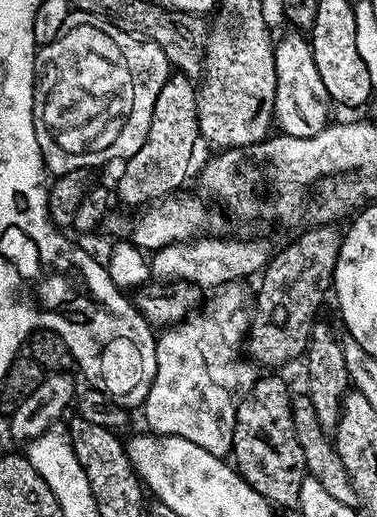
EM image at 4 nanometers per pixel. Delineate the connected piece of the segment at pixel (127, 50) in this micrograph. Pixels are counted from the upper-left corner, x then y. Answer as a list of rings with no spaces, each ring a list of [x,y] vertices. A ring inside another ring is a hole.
[[[95,18],[93,23],[95,35],[110,43],[116,53],[117,62],[128,65],[128,69],[130,69],[130,73],[132,73],[132,77],[136,81],[136,91],[132,95],[134,97],[134,109],[132,109],[130,125],[126,125],[126,129],[122,131],[120,139],[110,149],[106,149],[104,153],[92,153],[92,159],[90,159],[90,157],[72,157],[72,155],[64,153],[62,149],[58,149],[56,143],[52,141],[52,137],[46,133],[46,129],[42,125],[42,115],[34,115],[36,141],[40,145],[42,161],[47,172],[54,177],[64,173],[72,173],[73,171],[98,169],[101,165],[108,164],[114,159],[125,161],[136,154],[140,149],[140,145],[144,145],[144,141],[148,137],[148,125],[152,125],[152,109],[156,105],[156,97],[160,97],[160,89],[164,89],[166,80],[171,78],[172,75],[168,57],[164,57],[164,49],[160,49],[158,43],[147,43],[144,39],[132,37],[128,33],[121,31],[116,25],[109,23],[107,19]]]

